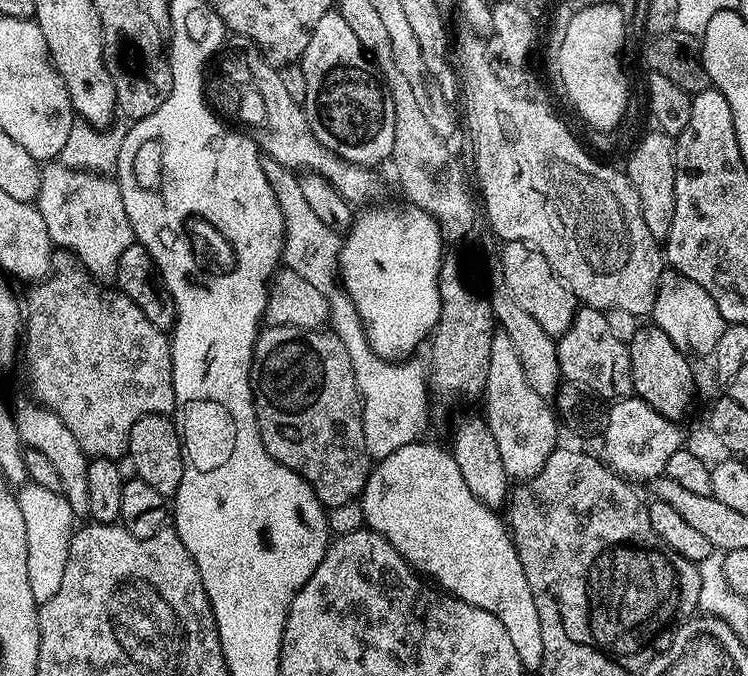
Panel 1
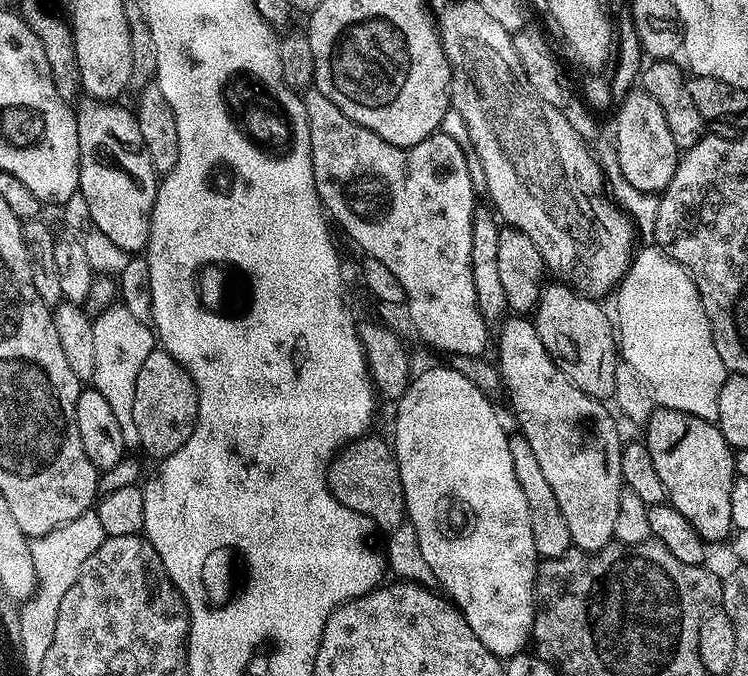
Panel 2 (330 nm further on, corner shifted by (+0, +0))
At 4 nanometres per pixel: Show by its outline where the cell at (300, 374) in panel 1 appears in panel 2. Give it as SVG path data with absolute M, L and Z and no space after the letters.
M365 434L349 440L328 467L328 489L350 510L370 517L379 531L389 533L405 521L402 478L387 439Z

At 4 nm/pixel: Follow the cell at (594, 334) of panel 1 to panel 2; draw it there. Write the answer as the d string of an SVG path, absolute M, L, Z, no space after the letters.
M552 282L540 293L540 300L534 309L534 323L538 330L538 338L542 338L542 346L552 355L560 369L582 390L595 400L604 402L615 394L615 368L618 361L618 340L614 335L614 324L599 308L597 301L590 296L581 296L566 284Z

